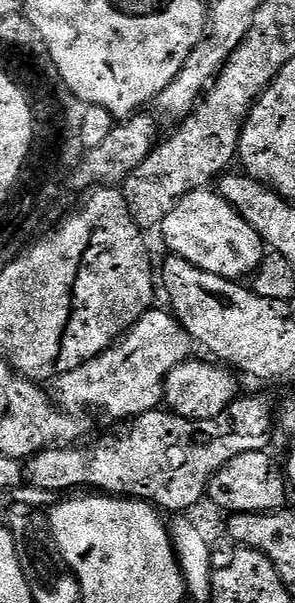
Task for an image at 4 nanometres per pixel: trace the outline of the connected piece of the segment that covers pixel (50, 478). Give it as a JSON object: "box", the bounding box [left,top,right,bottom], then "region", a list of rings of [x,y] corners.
{"box":[25,394,277,512],"region":[[[251,394],[248,398],[244,396],[236,397],[233,404],[229,404],[229,408],[225,408],[225,412],[221,412],[221,416],[213,416],[213,420],[197,420],[191,422],[187,418],[182,418],[171,413],[166,408],[158,410],[150,410],[144,414],[138,414],[136,418],[130,419],[126,424],[119,424],[112,434],[103,434],[96,440],[92,446],[83,446],[87,444],[60,444],[50,448],[44,448],[25,462],[25,478],[28,483],[37,488],[45,488],[49,492],[53,492],[56,496],[62,495],[62,490],[71,490],[67,492],[102,492],[108,496],[126,496],[129,498],[137,498],[141,502],[149,502],[152,506],[160,511],[168,512],[167,510],[183,510],[179,512],[191,512],[199,501],[204,501],[207,493],[207,486],[213,480],[213,476],[217,471],[229,464],[229,460],[233,460],[233,456],[241,456],[244,452],[261,452],[270,447],[271,433],[277,430],[277,410],[271,407],[271,402],[267,398],[262,398],[259,394]]]}

